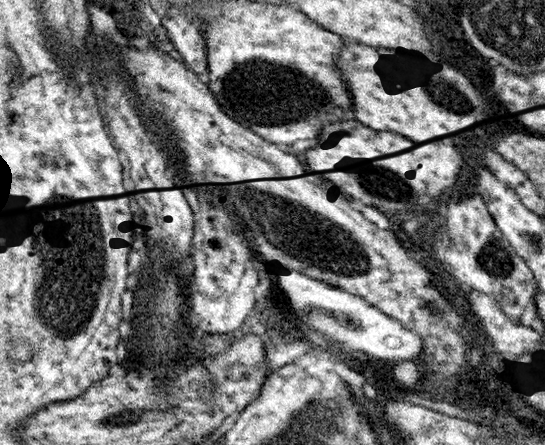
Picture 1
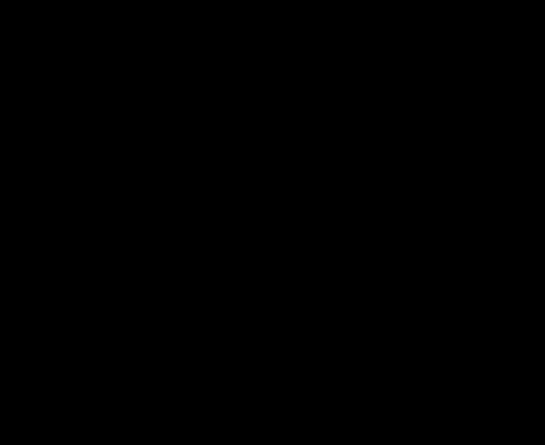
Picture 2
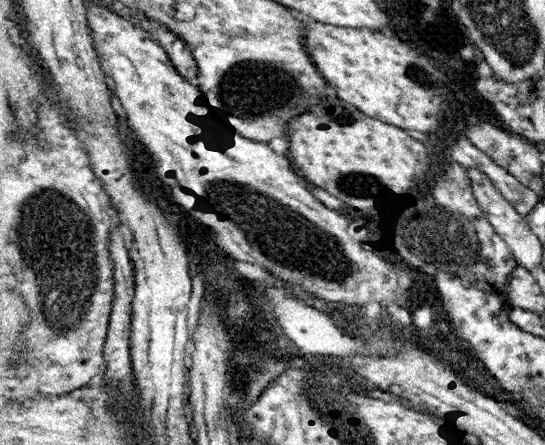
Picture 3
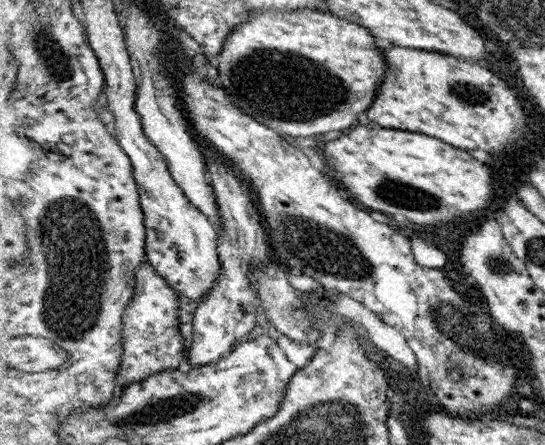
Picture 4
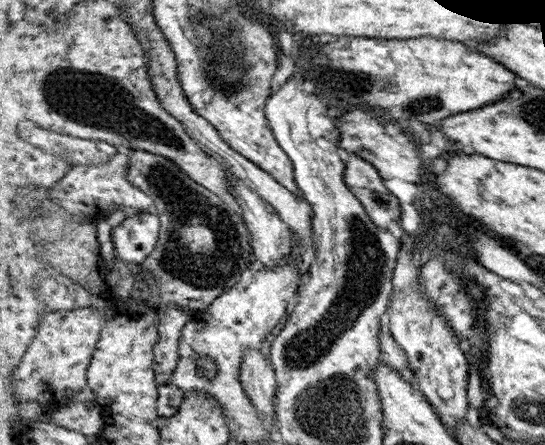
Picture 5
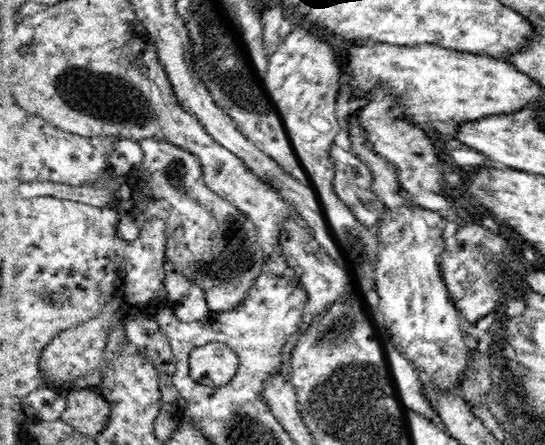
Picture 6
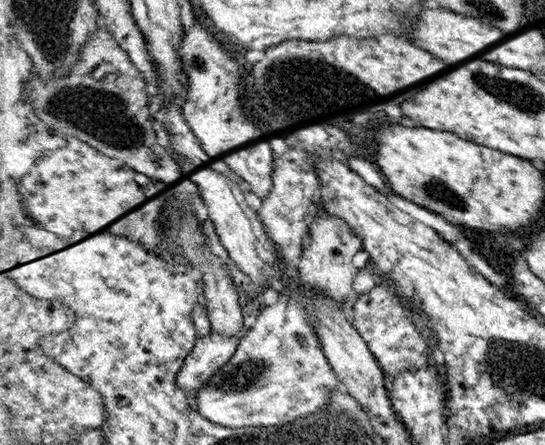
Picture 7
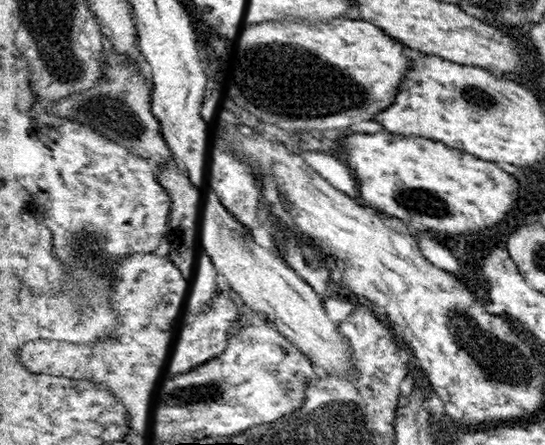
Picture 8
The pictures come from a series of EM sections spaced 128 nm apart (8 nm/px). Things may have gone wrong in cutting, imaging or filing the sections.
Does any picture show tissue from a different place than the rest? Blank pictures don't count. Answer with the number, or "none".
none

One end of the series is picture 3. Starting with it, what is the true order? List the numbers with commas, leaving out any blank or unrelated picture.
3, 1, 4, 8, 7, 5, 6

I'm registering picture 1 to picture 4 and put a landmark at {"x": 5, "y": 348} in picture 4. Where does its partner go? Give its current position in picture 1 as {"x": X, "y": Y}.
{"x": 4, "y": 343}

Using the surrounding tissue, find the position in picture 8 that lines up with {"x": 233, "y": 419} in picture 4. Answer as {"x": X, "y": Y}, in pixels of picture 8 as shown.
{"x": 223, "y": 415}

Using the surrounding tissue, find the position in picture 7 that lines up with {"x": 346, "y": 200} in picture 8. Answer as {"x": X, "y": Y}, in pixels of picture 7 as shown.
{"x": 349, "y": 186}

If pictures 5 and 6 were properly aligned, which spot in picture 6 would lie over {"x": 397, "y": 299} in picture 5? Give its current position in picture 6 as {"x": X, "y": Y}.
{"x": 383, "y": 304}

